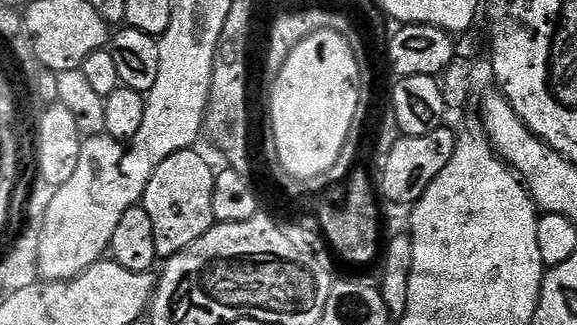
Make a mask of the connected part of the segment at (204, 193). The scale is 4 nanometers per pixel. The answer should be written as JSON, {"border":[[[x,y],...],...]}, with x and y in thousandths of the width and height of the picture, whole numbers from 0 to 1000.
{"border":[[[343,458],[298,471],[263,532],[263,557],[256,557],[256,582],[246,597],[243,634],[263,668],[263,729],[270,729],[270,778],[276,800],[296,797],[305,778],[326,766],[354,717],[360,717],[371,695],[371,658],[367,655],[367,594],[371,591],[373,517],[364,517],[364,502],[343,468]]]}

